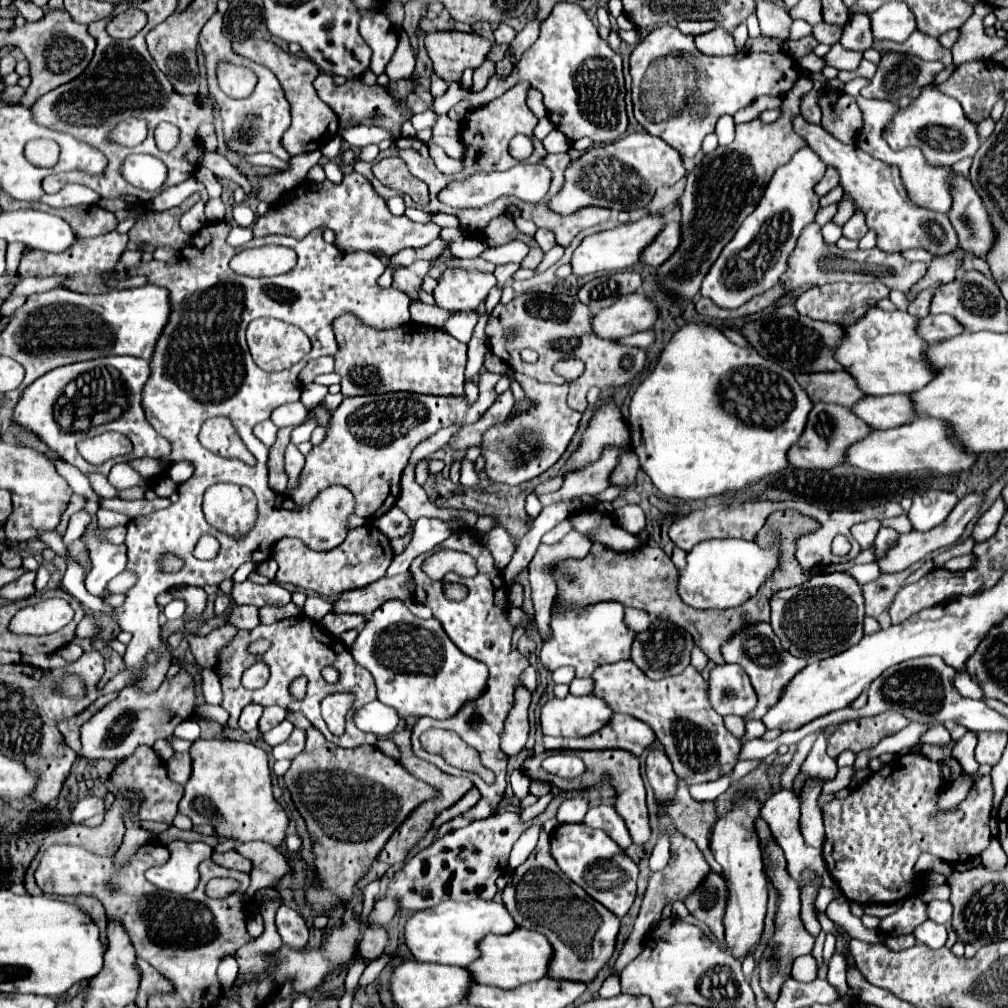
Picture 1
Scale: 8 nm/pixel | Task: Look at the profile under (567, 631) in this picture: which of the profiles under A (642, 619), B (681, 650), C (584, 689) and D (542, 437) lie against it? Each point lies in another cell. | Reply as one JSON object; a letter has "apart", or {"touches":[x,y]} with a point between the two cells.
{"A":{"touches":[626,623]},"B":{"touches":[632,645]},"C":{"touches":[583,677]},"D":"apart"}

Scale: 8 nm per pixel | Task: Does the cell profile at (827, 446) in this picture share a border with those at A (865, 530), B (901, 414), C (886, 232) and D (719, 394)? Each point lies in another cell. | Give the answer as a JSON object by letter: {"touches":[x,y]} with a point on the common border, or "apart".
{"A":"apart","B":{"touches":[860,418]},"C":"apart","D":{"touches":[800,435]}}

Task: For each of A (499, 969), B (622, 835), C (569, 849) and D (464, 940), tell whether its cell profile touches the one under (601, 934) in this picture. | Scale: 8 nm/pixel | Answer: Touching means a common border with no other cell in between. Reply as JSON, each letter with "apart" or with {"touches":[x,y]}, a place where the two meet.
{"A":{"touches":[546,939]},"B":"apart","C":{"touches":[576,884]},"D":{"touches":[511,916]}}

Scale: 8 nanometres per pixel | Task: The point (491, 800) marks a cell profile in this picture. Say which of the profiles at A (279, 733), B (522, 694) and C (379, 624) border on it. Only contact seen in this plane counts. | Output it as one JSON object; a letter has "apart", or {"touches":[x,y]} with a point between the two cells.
{"A":"apart","B":{"touches":[504,720]},"C":{"touches":[466,655]}}

